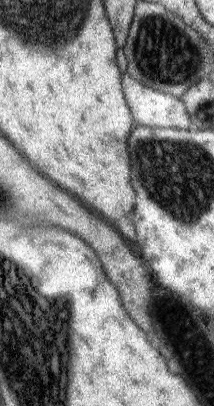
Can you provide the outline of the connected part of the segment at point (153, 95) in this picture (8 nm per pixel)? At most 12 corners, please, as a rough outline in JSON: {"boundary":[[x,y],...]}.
{"boundary":[[120,78],[135,125],[192,127],[179,98]]}

